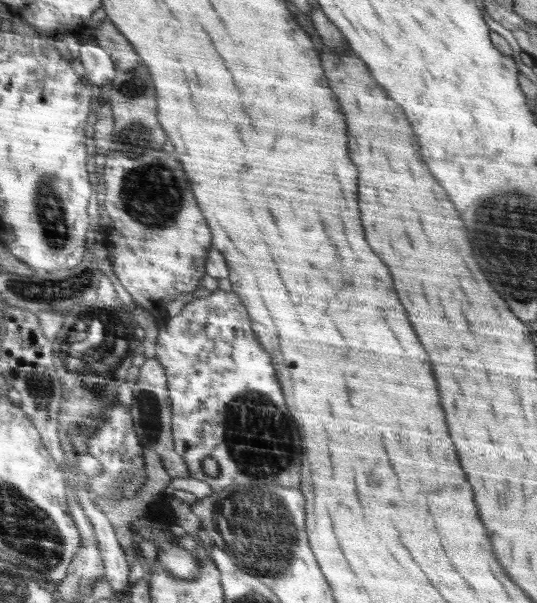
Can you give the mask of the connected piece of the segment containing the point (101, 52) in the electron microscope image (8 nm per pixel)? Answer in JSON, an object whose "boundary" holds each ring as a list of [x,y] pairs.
{"boundary":[[[92,41],[74,44],[74,47],[90,82],[98,87],[112,82],[118,72],[106,49]]]}

